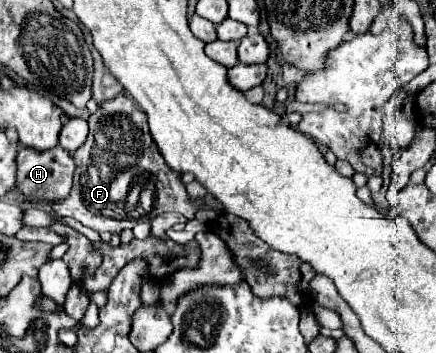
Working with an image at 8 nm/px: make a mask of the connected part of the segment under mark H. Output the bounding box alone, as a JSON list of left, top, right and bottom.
[16,147,76,203]

